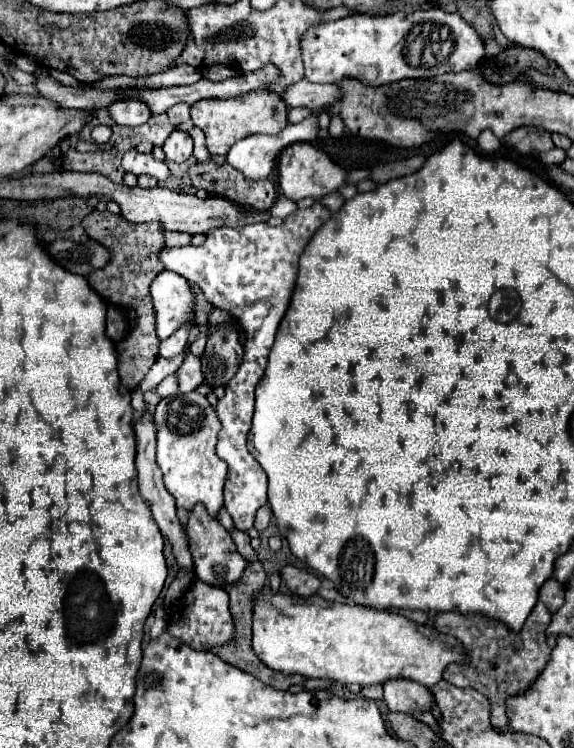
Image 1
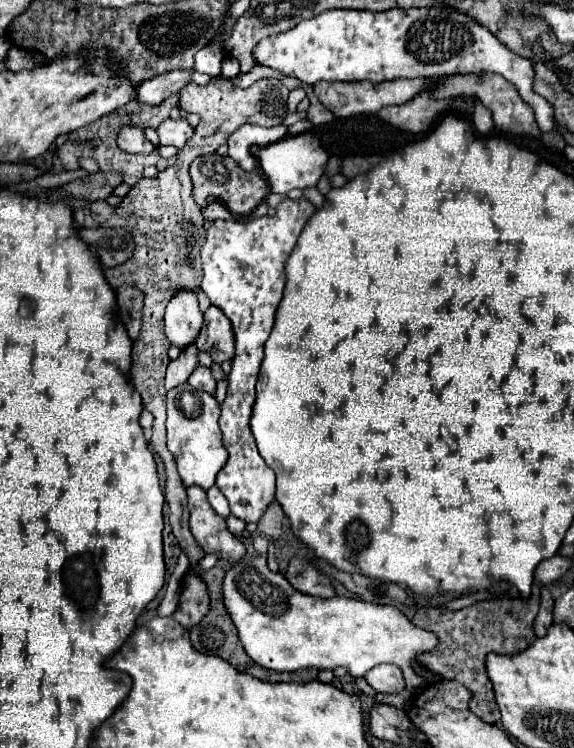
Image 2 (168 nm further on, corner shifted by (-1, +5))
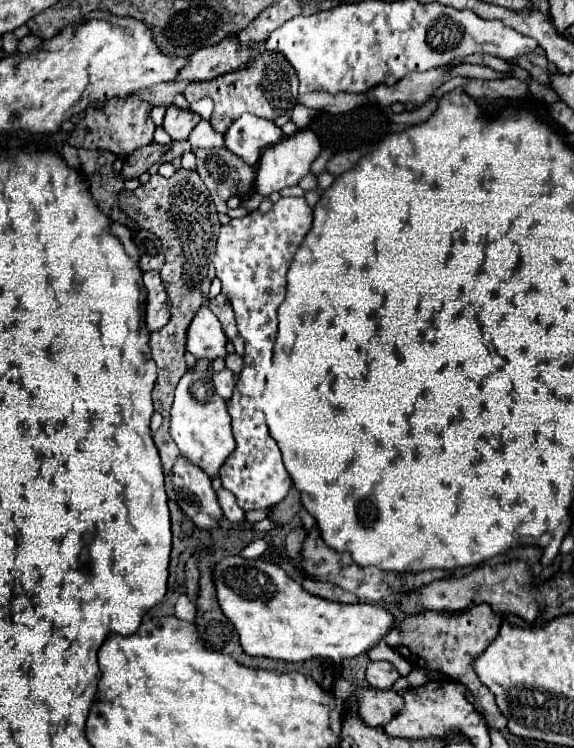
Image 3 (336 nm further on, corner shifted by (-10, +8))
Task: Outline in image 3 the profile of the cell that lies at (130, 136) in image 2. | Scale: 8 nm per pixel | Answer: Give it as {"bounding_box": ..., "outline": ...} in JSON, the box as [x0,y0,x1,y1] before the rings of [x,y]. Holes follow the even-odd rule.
{"bounding_box":[70,95,156,157],"outline":[[[130,95],[126,99],[110,99],[102,109],[86,109],[86,115],[76,123],[70,133],[70,145],[86,147],[86,149],[108,149],[120,157],[130,155],[132,151],[150,145],[156,125],[150,119],[150,103],[142,101],[138,95]]]}

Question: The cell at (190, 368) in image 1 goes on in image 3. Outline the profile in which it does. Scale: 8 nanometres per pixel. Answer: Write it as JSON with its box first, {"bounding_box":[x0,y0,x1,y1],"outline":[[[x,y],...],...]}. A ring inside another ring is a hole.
{"bounding_box":[212,369,234,401],"outline":[[[224,369],[220,373],[212,371],[212,383],[218,391],[218,395],[228,401],[232,397],[232,391],[234,391],[234,379],[232,379],[232,371],[230,369]]]}

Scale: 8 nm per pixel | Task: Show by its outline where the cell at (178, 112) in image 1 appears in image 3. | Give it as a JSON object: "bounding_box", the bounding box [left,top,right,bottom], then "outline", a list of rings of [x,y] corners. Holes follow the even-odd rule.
{"bounding_box":[190,97,214,120],"outline":[[[205,97],[191,103],[190,108],[194,112],[198,113],[201,119],[210,120],[214,108],[214,103],[210,98]]]}

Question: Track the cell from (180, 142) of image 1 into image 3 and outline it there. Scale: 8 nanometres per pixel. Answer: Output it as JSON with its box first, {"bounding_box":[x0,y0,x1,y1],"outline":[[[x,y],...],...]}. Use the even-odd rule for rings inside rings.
{"bounding_box":[164,105,200,141],"outline":[[[170,105],[166,109],[164,117],[164,131],[172,137],[172,141],[186,141],[192,133],[192,129],[198,125],[200,115],[190,109],[180,109],[176,105]]]}

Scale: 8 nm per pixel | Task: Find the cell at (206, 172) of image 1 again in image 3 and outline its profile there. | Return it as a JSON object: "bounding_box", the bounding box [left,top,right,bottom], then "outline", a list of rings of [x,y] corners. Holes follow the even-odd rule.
{"bounding_box":[196,149,256,213],"outline":[[[196,149],[196,171],[200,175],[200,179],[204,181],[204,185],[208,187],[210,195],[212,195],[212,201],[216,203],[216,209],[218,213],[226,213],[228,207],[226,207],[226,201],[230,197],[248,197],[252,195],[254,191],[254,177],[256,177],[256,171],[254,167],[246,165],[238,155],[230,153],[228,149]]]}

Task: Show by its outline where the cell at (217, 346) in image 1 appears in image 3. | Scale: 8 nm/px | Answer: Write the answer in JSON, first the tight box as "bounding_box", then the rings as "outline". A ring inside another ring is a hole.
{"bounding_box":[208,293,238,341],"outline":[[[220,293],[218,297],[210,299],[208,307],[210,307],[210,309],[212,309],[212,313],[220,319],[222,329],[224,329],[224,333],[226,333],[228,341],[232,341],[232,339],[238,335],[238,331],[236,331],[236,321],[234,321],[234,311],[232,311],[230,301]]]}

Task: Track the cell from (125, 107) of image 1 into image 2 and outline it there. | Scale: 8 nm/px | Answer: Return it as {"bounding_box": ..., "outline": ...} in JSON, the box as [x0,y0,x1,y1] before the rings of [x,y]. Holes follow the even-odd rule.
{"bounding_box":[137,70,193,106],"outline":[[[169,70],[153,80],[145,80],[137,90],[137,102],[157,106],[171,94],[179,92],[185,84],[191,82],[193,70]]]}

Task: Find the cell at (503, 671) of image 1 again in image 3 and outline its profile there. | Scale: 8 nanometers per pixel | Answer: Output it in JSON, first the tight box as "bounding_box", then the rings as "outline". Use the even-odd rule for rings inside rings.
{"bounding_box":[386,603,506,731],"outline":[[[486,603],[474,605],[474,607],[458,611],[458,613],[420,611],[416,615],[406,617],[400,625],[396,625],[386,635],[386,643],[390,647],[394,647],[402,657],[406,657],[416,669],[424,667],[428,671],[440,671],[456,681],[462,681],[470,689],[470,693],[474,695],[478,705],[482,707],[482,715],[484,715],[486,723],[492,729],[500,731],[506,727],[506,717],[500,713],[490,689],[486,689],[486,685],[480,683],[478,675],[474,673],[472,663],[476,657],[480,657],[480,653],[484,653],[484,649],[492,643],[492,639],[496,639],[502,623],[504,623],[504,615],[494,613],[490,609],[490,605],[486,605]]]}

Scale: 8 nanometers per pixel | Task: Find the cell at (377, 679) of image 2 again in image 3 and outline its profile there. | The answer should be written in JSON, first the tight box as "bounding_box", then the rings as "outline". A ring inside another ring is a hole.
{"bounding_box":[366,661,400,689],"outline":[[[374,661],[368,663],[366,679],[374,689],[390,689],[400,679],[400,673],[390,661]]]}

